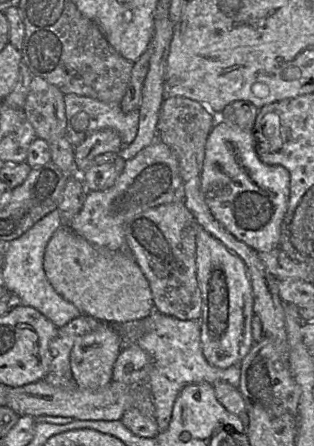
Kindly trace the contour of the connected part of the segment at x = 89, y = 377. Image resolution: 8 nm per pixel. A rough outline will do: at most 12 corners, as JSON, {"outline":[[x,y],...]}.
{"outline":[[105,323],[77,338],[70,367],[78,387],[111,382],[123,347]]}

